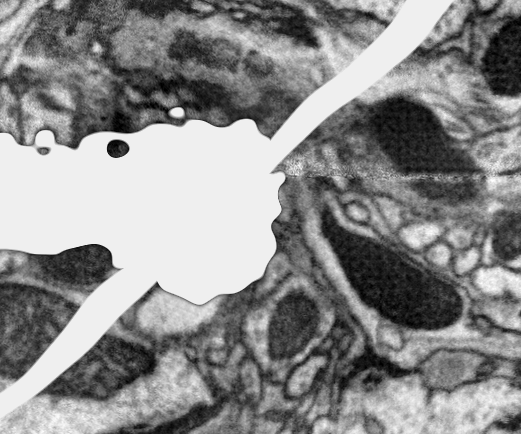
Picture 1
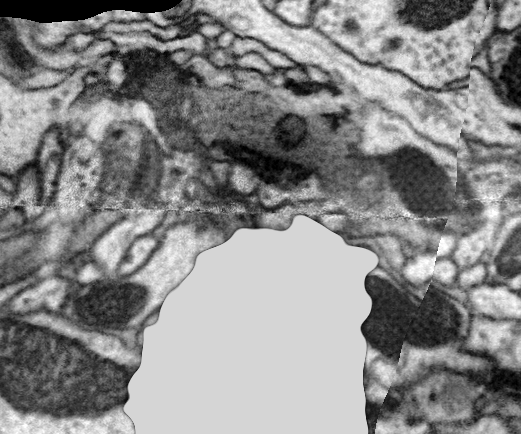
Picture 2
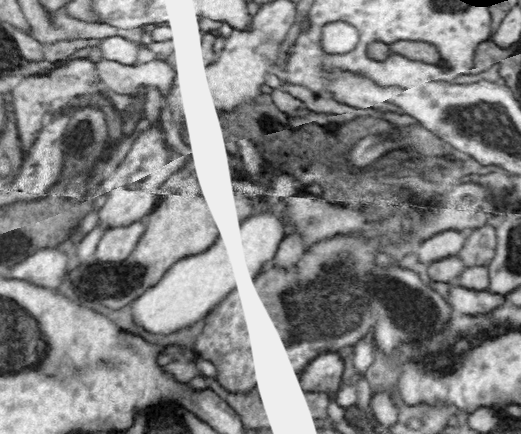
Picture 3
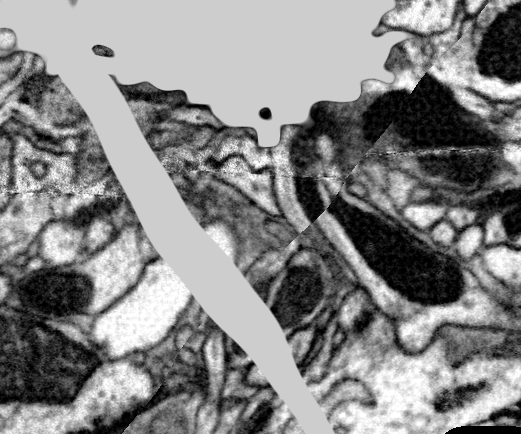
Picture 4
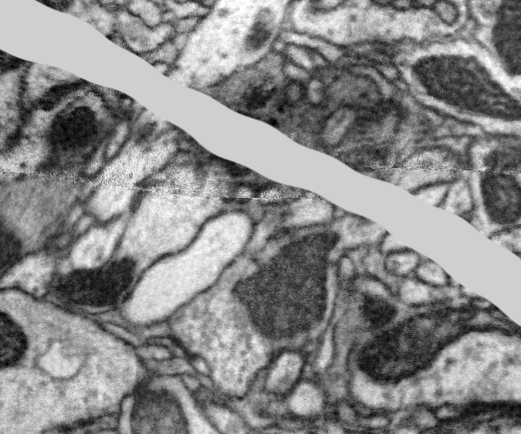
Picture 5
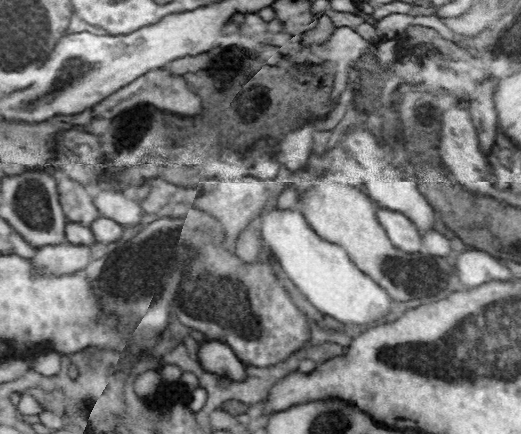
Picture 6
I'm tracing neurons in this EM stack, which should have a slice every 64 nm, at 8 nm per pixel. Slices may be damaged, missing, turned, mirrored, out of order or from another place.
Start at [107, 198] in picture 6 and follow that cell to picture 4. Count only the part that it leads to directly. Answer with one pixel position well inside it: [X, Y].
[424, 216]

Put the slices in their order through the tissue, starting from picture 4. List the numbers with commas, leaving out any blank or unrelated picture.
4, 1, 2, 6, 3, 5

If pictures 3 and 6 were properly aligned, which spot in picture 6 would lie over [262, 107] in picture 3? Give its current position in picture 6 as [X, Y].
[265, 82]

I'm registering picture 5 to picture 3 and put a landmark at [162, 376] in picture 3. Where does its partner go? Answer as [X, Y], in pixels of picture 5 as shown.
[152, 369]

